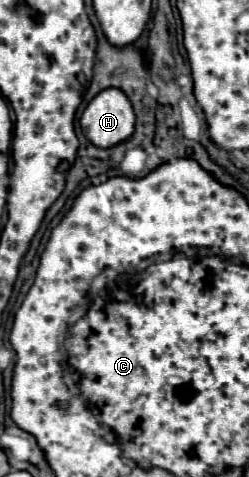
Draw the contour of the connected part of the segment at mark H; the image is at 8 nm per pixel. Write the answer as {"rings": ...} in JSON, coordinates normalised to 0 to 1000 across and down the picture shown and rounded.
{"rings":[[[422,184],[349,218],[317,256],[382,306],[446,310],[534,281],[542,239],[494,189]]]}

